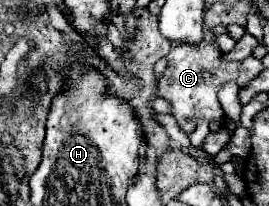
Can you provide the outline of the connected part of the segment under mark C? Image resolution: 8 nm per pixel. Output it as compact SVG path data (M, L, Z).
M200 41L196 45L182 43L172 47L168 53L168 67L158 83L158 95L170 101L172 115L176 117L180 129L184 129L190 135L196 129L196 119L204 119L208 123L224 121L224 109L218 101L218 91L224 83L236 81L238 71L238 61L224 61L224 53L220 51L218 41Z

